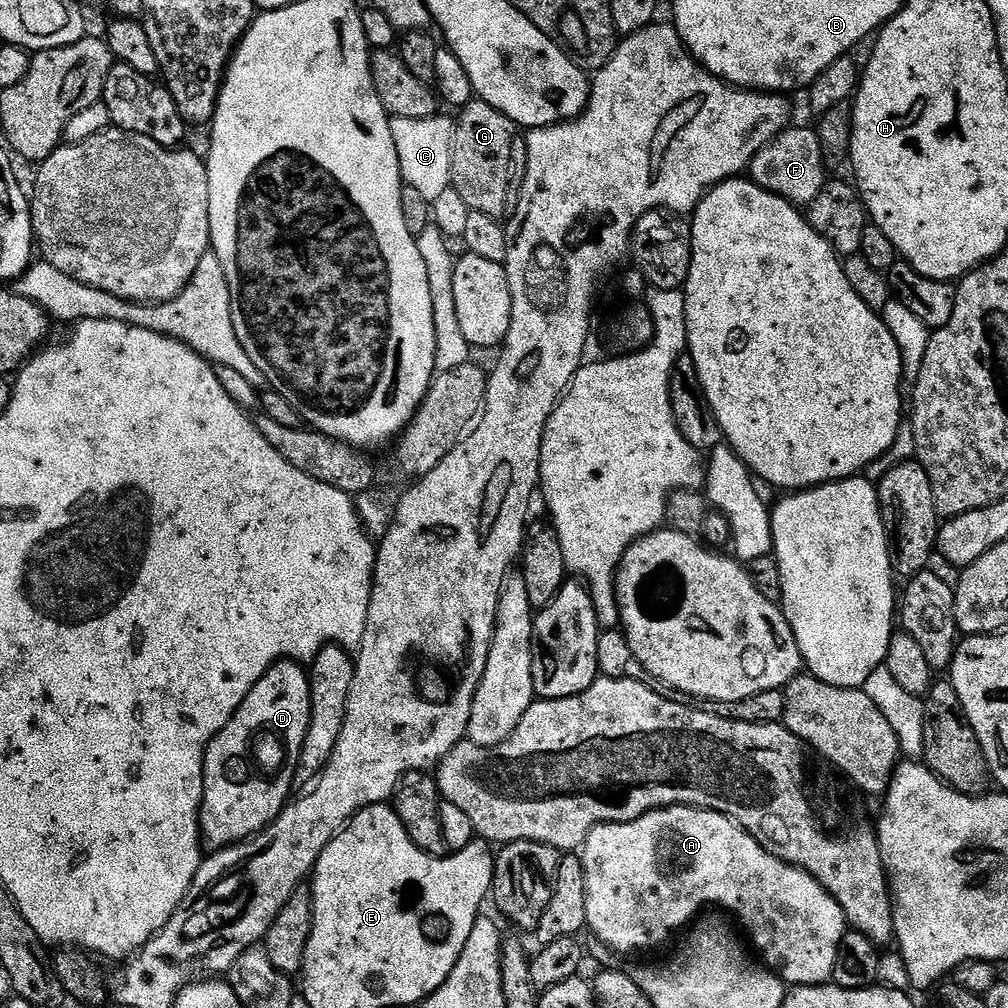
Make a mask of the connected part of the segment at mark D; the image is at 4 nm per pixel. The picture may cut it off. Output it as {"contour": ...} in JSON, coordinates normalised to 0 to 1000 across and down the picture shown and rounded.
{"contour":[[[278,655],[250,682],[248,688],[244,688],[240,700],[236,700],[236,704],[230,709],[228,716],[224,716],[224,720],[220,720],[220,724],[210,733],[208,740],[204,744],[204,752],[202,753],[202,791],[198,797],[198,828],[205,840],[207,837],[207,842],[217,843],[226,841],[229,837],[237,837],[253,829],[254,826],[259,825],[261,821],[265,821],[267,817],[272,816],[277,812],[278,805],[282,803],[282,799],[286,797],[291,789],[290,778],[292,779],[294,774],[294,757],[298,751],[300,736],[304,732],[304,724],[307,720],[308,677],[306,676],[306,667],[303,660],[293,655]]]}

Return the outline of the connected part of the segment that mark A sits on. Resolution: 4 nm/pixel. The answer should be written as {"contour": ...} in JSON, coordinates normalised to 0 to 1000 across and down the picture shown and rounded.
{"contour":[[[670,798],[668,802],[654,802],[648,806],[642,806],[637,812],[626,813],[620,817],[594,817],[581,831],[577,842],[577,852],[581,863],[581,911],[583,921],[590,932],[596,933],[608,945],[615,944],[643,944],[646,940],[655,940],[663,932],[667,925],[674,921],[682,922],[702,901],[705,897],[711,897],[719,906],[727,905],[734,912],[733,920],[742,924],[741,932],[746,932],[745,939],[754,943],[753,951],[761,959],[765,960],[779,977],[793,978],[795,976],[819,976],[824,973],[827,954],[831,950],[831,938],[835,935],[837,926],[842,920],[841,912],[837,909],[835,899],[823,886],[818,883],[802,865],[790,861],[786,857],[781,857],[778,853],[766,846],[752,836],[752,834],[739,823],[736,818],[715,806],[709,806],[703,802],[688,802],[685,798]]]}

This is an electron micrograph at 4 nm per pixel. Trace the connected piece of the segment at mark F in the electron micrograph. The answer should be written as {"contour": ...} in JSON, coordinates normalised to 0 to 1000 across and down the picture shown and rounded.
{"contour":[[[779,127],[759,147],[752,149],[752,153],[748,153],[740,171],[749,183],[780,196],[788,203],[806,202],[819,182],[819,164],[810,127]]]}

